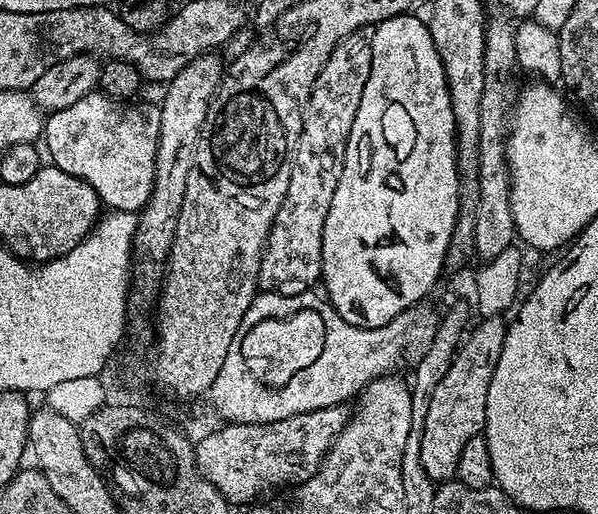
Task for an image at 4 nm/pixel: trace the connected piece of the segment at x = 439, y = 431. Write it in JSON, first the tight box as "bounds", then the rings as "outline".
{"bounds":[421,315,507,483],"outline":[[[498,315],[485,317],[476,325],[477,322],[468,330],[467,336],[462,340],[461,348],[453,356],[453,362],[447,375],[443,375],[443,379],[439,379],[439,387],[435,387],[435,391],[431,395],[431,403],[427,407],[427,419],[421,440],[421,462],[423,471],[427,471],[427,475],[435,483],[444,483],[456,478],[459,455],[463,452],[463,447],[485,428],[487,387],[491,387],[491,375],[495,375],[495,363],[499,363],[499,354],[503,351],[507,321],[504,316]]]}

